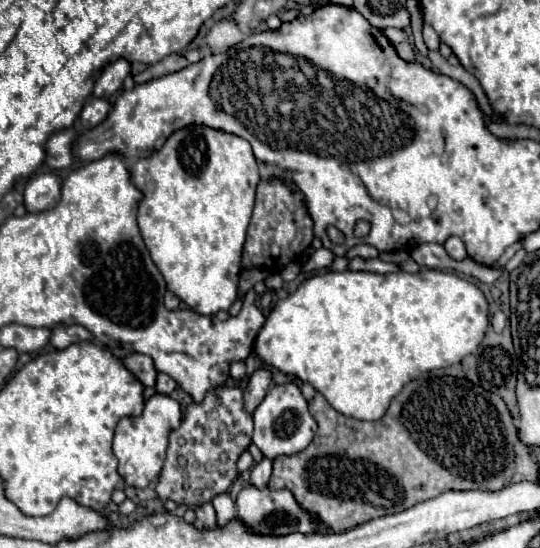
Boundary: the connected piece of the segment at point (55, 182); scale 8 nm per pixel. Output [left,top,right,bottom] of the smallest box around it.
[25,173,61,211]

